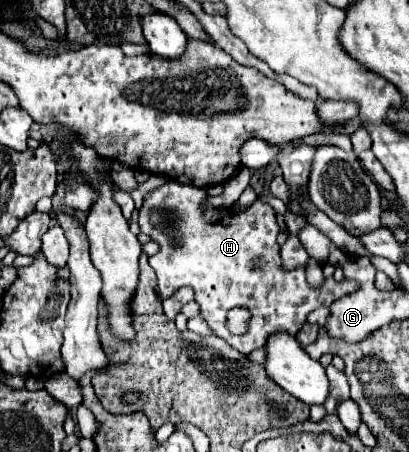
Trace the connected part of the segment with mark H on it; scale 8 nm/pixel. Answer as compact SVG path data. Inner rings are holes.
M174 183L166 193L150 195L140 209L140 229L160 243L160 251L148 257L150 267L158 277L158 295L166 297L166 291L190 285L196 293L196 301L202 307L202 317L210 329L222 337L228 345L240 353L250 353L264 347L266 337L274 329L284 329L292 335L300 331L306 323L306 315L318 305L330 305L334 299L352 293L358 285L354 281L342 279L334 281L332 277L324 281L322 289L314 291L304 277L304 267L294 271L282 271L280 267L280 249L276 243L278 225L276 213L268 203L256 201L244 213L236 215L228 209L200 207L200 201L206 197L202 189L190 189L188 185ZM151 209L166 209L175 216L168 228L156 227L150 223ZM164 229L174 229L174 236L181 241L180 245L170 249L170 241ZM258 259L252 267L252 261ZM234 307L246 307L252 317L248 321L248 331L244 335L234 335L228 331L228 311Z

